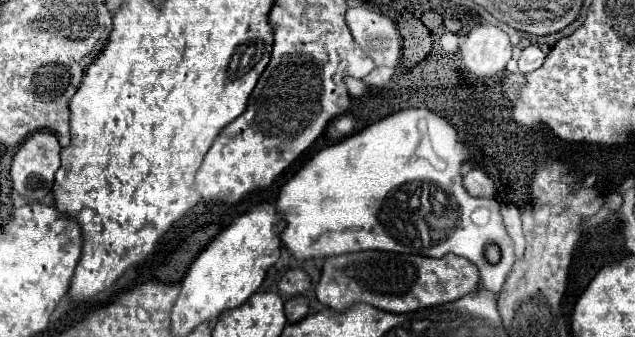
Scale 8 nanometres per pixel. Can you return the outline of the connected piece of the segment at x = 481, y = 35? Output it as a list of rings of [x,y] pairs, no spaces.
[[[496,26],[474,28],[460,48],[466,68],[476,76],[492,76],[502,72],[512,58],[508,34]]]

